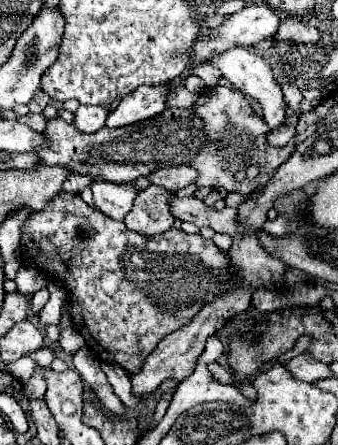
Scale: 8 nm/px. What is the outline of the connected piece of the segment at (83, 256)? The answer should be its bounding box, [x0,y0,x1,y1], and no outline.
[20,193,238,375]

